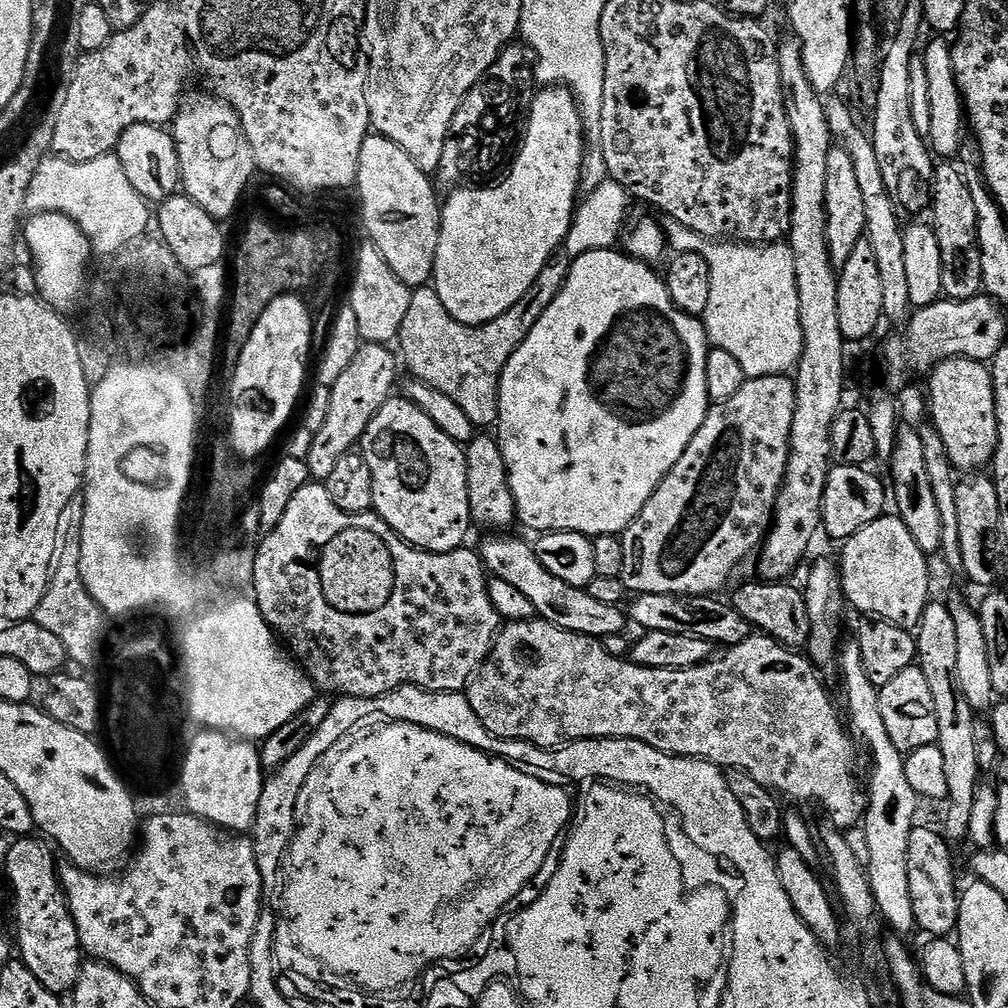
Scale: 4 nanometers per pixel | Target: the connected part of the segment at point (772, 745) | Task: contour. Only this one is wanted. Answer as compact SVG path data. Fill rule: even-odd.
M533 618L530 620L514 620L505 623L496 633L496 640L492 643L492 652L489 653L483 666L472 677L466 689L466 695L474 714L478 714L478 722L486 726L490 736L498 740L520 740L524 744L533 744L535 748L555 750L570 744L577 744L580 740L637 740L646 746L654 746L654 750L662 750L671 756L689 756L695 760L709 760L719 768L741 768L762 786L772 789L785 801L797 800L800 804L817 804L825 812L827 819L835 828L848 830L861 823L866 811L865 801L862 799L862 788L856 785L852 772L848 767L852 764L856 752L852 749L853 737L846 727L845 721L836 713L836 704L830 693L824 689L821 673L808 659L807 655L799 651L786 648L777 640L763 634L747 636L741 644L725 647L721 654L713 655L711 660L698 666L690 666L686 670L654 670L633 664L631 659L619 660L614 654L606 654L603 643L595 636L574 634L570 630L562 630L550 622Z

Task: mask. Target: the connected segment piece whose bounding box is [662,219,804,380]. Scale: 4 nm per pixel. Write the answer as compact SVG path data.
M670 219L662 227L666 244L673 253L697 252L710 262L710 303L702 317L708 342L712 348L727 350L742 365L745 377L757 380L763 376L782 376L791 373L804 349L802 322L798 318L798 286L794 274L794 254L787 243L745 244L717 242Z

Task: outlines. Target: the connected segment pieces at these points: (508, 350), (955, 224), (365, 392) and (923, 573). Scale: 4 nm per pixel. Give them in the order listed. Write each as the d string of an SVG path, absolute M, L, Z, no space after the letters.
M560 250L549 260L538 274L534 286L506 314L494 318L494 322L486 322L478 326L470 326L458 322L442 306L442 298L438 298L435 287L425 286L413 291L410 298L410 310L402 321L398 337L399 355L402 364L412 371L415 379L421 380L426 386L434 386L446 394L470 418L477 429L488 430L500 419L500 379L504 367L518 350L518 346L528 337L530 330L542 318L546 306L558 298L562 286L572 269L573 257Z
M955 163L936 164L936 172L932 176L930 223L936 231L938 247L942 250L944 296L950 300L969 300L981 295L982 258L976 241L978 218L974 214L974 198L966 186L963 171Z
M361 343L358 354L354 354L354 362L350 362L338 382L334 382L330 410L326 410L326 422L322 422L322 430L315 432L310 442L307 461L308 474L313 481L328 480L338 461L346 458L346 454L363 440L366 426L370 426L374 414L378 414L378 410L382 410L384 403L393 395L396 364L398 368L397 353L389 345Z
M885 514L878 517L870 522L870 526L862 526L858 534L843 541L841 548L844 549L838 555L838 567L845 601L864 612L860 614L865 617L894 622L909 630L918 627L922 610L930 602L930 560L922 550L918 550L918 542L914 542L899 516Z

